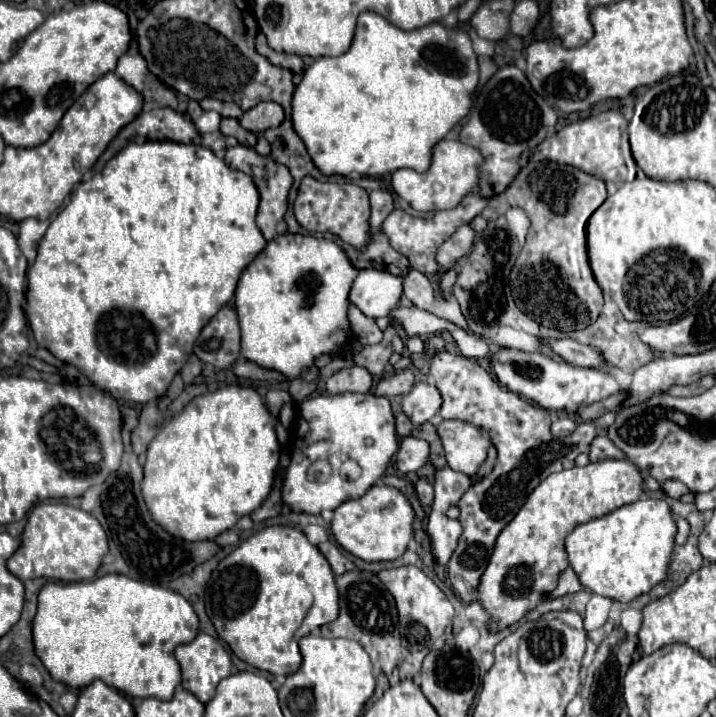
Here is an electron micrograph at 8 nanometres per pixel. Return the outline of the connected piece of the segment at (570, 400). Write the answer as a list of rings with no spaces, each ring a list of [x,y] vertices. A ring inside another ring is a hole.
[[[499,349],[493,353],[493,373],[495,377],[511,391],[535,401],[539,407],[549,411],[563,411],[573,413],[581,405],[591,405],[595,401],[607,399],[613,393],[619,393],[619,383],[605,371],[591,369],[591,367],[575,367],[565,361],[557,363],[551,357],[541,353],[525,353],[517,349]]]

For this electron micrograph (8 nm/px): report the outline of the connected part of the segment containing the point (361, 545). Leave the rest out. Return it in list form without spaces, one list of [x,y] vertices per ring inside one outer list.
[[[373,485],[361,499],[349,499],[335,509],[331,531],[337,543],[363,561],[393,561],[401,557],[413,537],[415,511],[407,497],[389,485]]]

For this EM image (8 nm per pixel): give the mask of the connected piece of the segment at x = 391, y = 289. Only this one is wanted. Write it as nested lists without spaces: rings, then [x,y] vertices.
[[[361,269],[349,299],[367,317],[385,317],[397,307],[403,293],[403,277],[379,269]]]

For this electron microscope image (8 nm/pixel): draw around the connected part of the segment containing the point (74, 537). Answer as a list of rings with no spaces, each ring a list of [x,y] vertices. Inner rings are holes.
[[[52,499],[39,503],[31,511],[21,535],[21,547],[7,561],[7,567],[21,581],[33,577],[51,577],[61,582],[85,581],[95,577],[107,551],[107,535],[101,523],[91,513]]]

